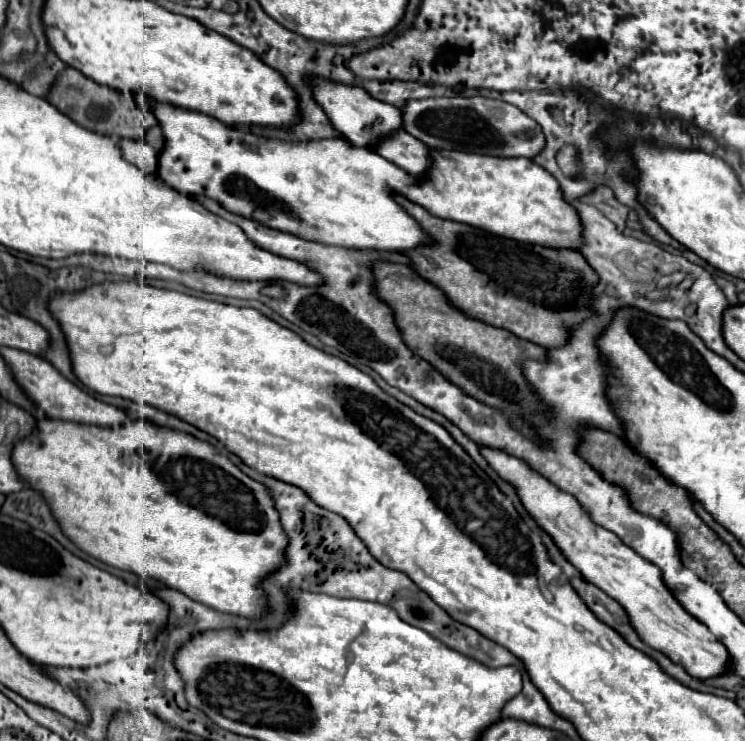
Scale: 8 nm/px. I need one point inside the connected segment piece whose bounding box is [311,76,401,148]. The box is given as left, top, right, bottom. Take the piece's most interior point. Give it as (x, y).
(363, 120)

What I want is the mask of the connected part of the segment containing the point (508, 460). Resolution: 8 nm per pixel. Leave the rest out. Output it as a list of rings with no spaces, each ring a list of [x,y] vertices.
[[[479,446],[479,450],[487,464],[503,480],[515,486],[531,518],[553,538],[557,548],[583,574],[583,578],[601,588],[607,596],[611,596],[623,606],[633,630],[647,646],[667,654],[675,664],[681,664],[693,678],[699,680],[713,678],[727,670],[727,648],[707,630],[705,624],[697,622],[685,612],[685,608],[673,598],[673,594],[663,584],[661,572],[655,564],[651,564],[633,548],[623,544],[613,532],[595,524],[589,512],[571,494],[555,488],[555,484],[547,482],[525,460],[519,460],[499,448],[495,450],[489,446]]]

